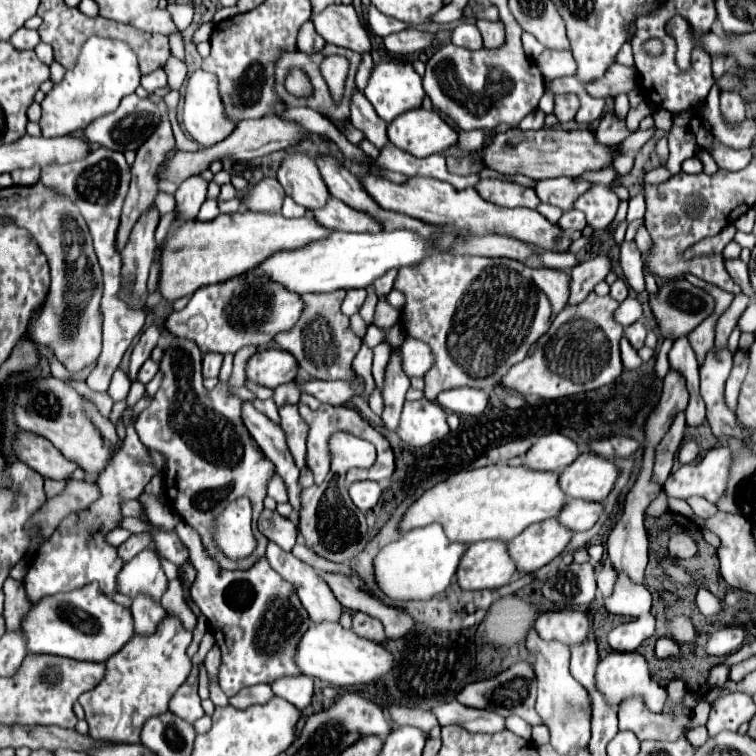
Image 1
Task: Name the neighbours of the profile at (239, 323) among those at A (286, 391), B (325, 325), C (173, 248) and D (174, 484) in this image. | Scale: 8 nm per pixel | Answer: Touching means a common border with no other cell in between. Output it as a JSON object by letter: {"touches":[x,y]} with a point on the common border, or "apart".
{"A":"apart","B":{"touches":[297,319]},"C":{"touches":[219,282]},"D":{"touches":[189,340]}}

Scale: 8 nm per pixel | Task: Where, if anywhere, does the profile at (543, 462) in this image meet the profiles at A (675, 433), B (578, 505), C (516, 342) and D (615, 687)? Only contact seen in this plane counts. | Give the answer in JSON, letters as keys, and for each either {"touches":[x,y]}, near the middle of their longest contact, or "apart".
{"A":"apart","B":"apart","C":"apart","D":"apart"}

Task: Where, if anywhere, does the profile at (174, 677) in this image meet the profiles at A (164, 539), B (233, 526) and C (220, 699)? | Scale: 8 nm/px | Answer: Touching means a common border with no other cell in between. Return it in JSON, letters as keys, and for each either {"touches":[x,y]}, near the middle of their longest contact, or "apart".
{"A":"apart","B":"apart","C":"apart"}

